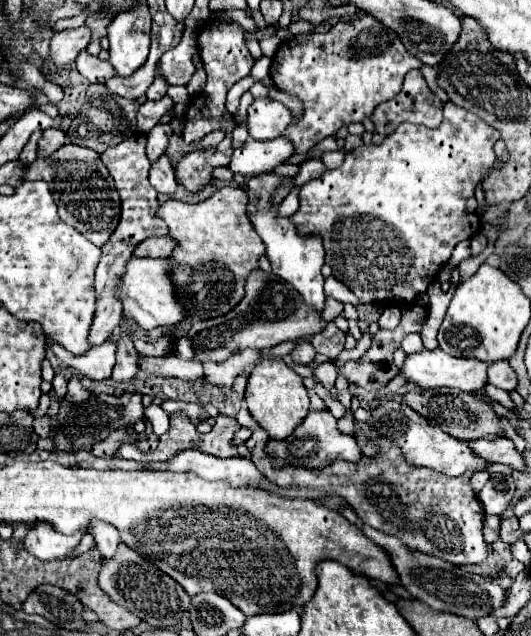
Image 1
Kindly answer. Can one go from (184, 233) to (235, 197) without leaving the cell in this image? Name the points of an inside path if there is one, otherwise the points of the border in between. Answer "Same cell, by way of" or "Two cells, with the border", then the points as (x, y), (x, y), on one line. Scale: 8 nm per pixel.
Same cell, by way of (206, 209)

